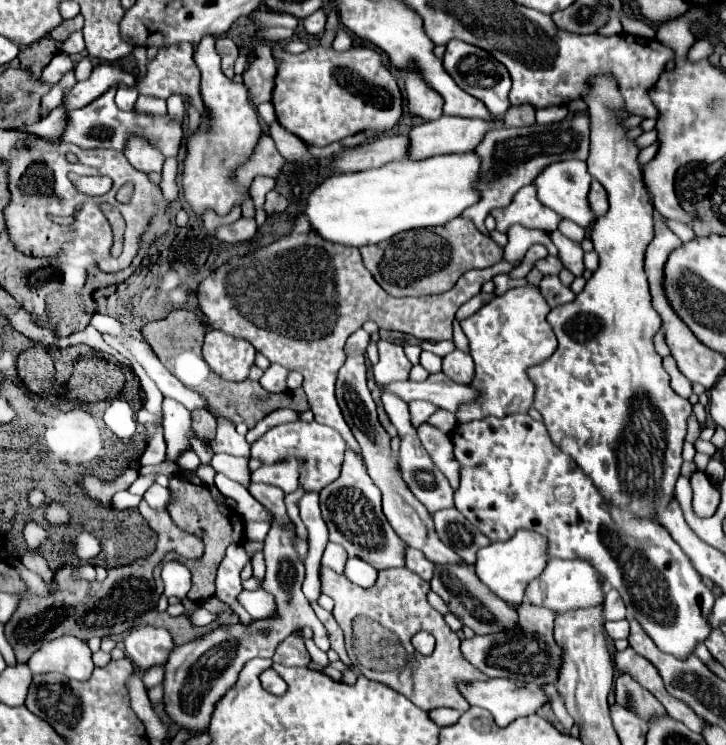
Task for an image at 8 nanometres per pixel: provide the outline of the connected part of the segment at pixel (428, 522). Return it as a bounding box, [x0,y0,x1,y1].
[336,330,468,566]

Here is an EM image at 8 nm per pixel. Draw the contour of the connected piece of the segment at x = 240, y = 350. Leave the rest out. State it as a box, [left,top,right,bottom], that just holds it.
[204,330,254,380]

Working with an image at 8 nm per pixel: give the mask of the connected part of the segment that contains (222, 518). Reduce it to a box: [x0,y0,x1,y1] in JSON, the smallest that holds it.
[164,472,244,600]

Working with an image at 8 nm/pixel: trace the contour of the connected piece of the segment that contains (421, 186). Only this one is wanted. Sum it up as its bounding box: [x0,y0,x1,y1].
[306,152,482,248]

